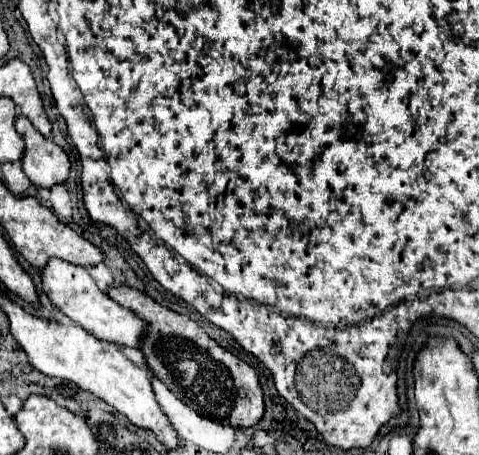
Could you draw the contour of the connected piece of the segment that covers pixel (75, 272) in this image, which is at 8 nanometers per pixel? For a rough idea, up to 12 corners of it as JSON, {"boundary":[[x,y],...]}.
{"boundary":[[53,257],[39,271],[61,313],[103,341],[139,345],[145,323],[85,267]]}

